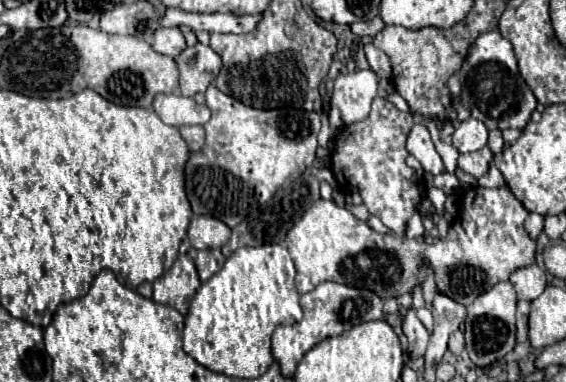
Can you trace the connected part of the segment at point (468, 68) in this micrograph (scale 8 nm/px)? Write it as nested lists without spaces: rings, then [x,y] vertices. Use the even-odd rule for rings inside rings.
[[[485,32],[481,34],[459,70],[459,80],[463,84],[463,92],[471,106],[471,116],[485,122],[489,130],[499,128],[525,128],[531,120],[531,112],[537,106],[533,92],[527,88],[525,80],[519,74],[517,58],[509,40],[505,40],[499,32]],[[519,84],[519,88],[517,88]]]

